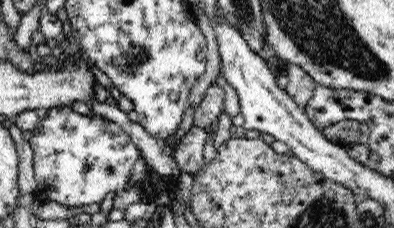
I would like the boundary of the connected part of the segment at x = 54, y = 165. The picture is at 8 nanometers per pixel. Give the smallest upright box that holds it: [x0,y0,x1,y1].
[29,107,176,207]

